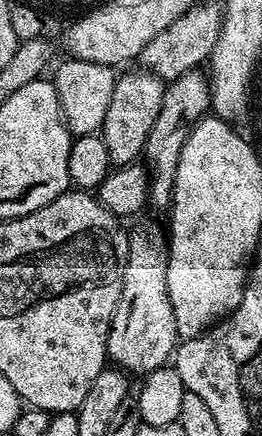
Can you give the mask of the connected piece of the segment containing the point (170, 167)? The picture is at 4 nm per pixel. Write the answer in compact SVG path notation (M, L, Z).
M203 69L187 70L182 76L171 79L165 85L162 96L162 109L158 111L158 120L154 120L154 128L150 128L150 136L146 136L143 161L148 168L148 199L158 209L167 211L172 204L172 189L178 172L178 160L182 152L182 144L186 144L188 131L201 118L209 113L212 104L212 88L210 78Z

